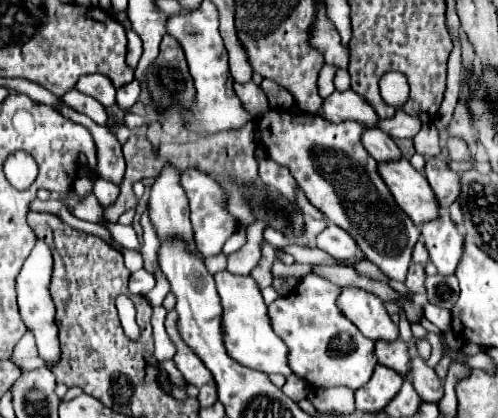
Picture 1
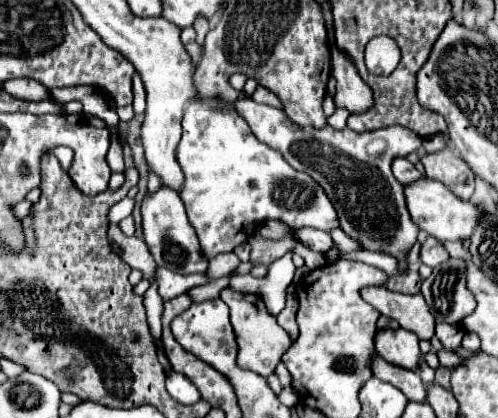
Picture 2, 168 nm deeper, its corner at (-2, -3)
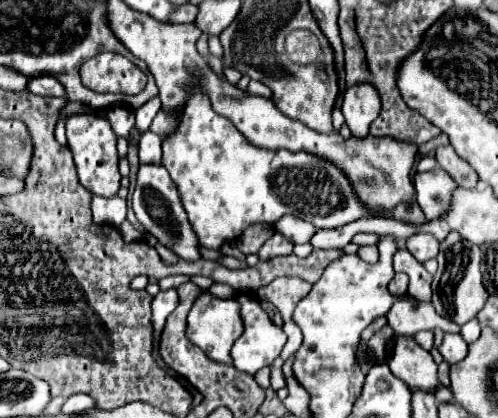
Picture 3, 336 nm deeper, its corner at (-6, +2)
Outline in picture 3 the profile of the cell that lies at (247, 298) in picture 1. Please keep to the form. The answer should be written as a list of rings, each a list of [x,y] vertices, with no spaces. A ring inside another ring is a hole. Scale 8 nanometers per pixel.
[[[238,295],[238,301],[242,305],[242,319],[244,319],[244,333],[242,337],[234,343],[230,357],[232,357],[232,365],[248,375],[256,375],[262,367],[272,365],[272,361],[280,355],[284,343],[286,343],[286,333],[282,331],[282,327],[274,325],[270,321],[270,317],[264,313],[264,309],[260,307],[258,299],[254,299],[252,295]]]

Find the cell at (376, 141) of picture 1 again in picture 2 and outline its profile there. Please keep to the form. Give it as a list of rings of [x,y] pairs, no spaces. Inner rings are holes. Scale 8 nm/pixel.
[[[396,158],[396,162],[392,162],[392,172],[394,172],[396,180],[402,182],[402,184],[414,182],[414,180],[418,180],[418,178],[424,176],[424,174],[418,172],[418,170],[414,168],[414,164],[410,164],[406,158]]]

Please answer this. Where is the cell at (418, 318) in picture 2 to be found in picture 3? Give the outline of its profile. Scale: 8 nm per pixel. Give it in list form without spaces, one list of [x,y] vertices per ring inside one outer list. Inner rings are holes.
[[[398,301],[386,315],[388,325],[396,331],[396,335],[414,335],[422,329],[440,327],[444,333],[460,333],[460,327],[444,317],[440,317],[432,303],[412,305],[410,301]]]

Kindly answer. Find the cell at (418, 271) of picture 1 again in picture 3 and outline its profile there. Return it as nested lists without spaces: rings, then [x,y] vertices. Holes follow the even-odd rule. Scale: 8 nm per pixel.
[[[396,273],[394,279],[388,285],[388,291],[392,295],[402,295],[402,293],[406,293],[406,289],[408,289],[408,275],[406,273]]]

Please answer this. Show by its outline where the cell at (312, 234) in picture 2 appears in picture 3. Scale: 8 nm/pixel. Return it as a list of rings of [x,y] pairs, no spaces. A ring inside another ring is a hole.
[[[280,217],[280,221],[276,221],[276,225],[272,225],[272,227],[280,235],[288,237],[288,241],[292,241],[292,243],[308,243],[316,231],[316,227],[312,223],[308,223],[300,217]]]

